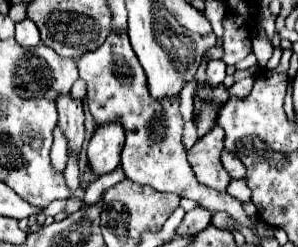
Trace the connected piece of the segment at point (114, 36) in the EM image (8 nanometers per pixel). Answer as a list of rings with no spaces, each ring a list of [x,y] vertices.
[[[111,33],[105,43],[85,53],[77,61],[79,77],[87,83],[89,111],[95,117],[97,125],[107,125],[109,121],[119,121],[125,129],[125,147],[123,147],[123,171],[129,181],[149,185],[155,191],[171,191],[181,197],[197,201],[201,207],[215,211],[227,211],[241,225],[255,227],[245,215],[241,201],[233,199],[227,193],[217,193],[205,185],[199,185],[195,173],[187,161],[187,149],[183,145],[183,115],[179,111],[181,97],[175,101],[155,101],[147,93],[147,77],[139,65],[127,33]]]

